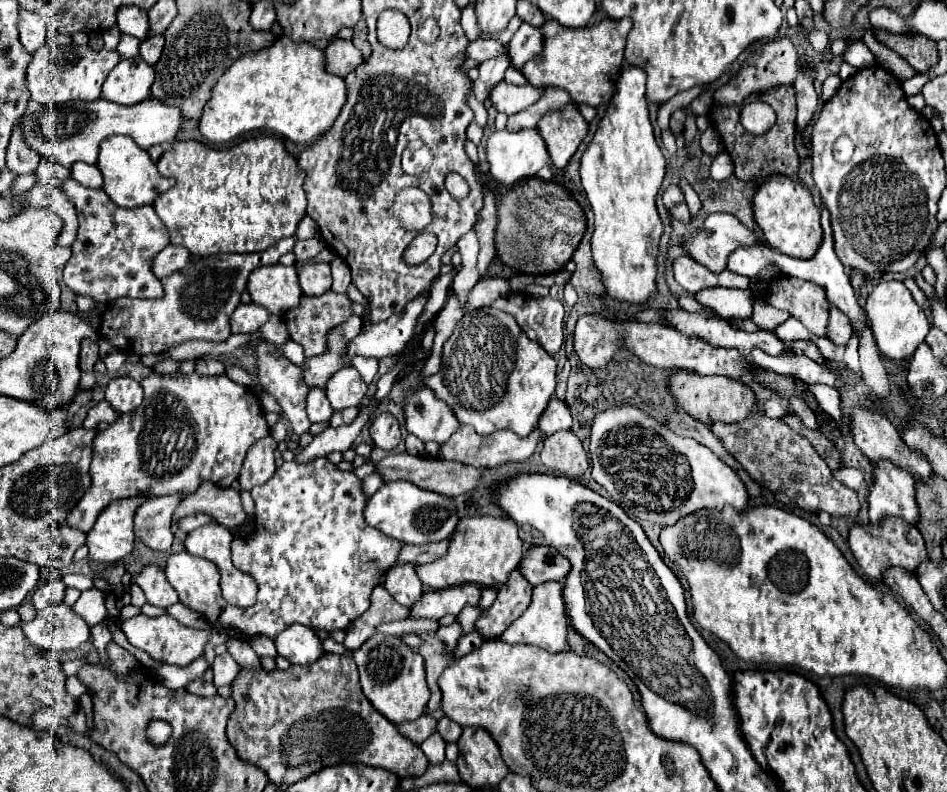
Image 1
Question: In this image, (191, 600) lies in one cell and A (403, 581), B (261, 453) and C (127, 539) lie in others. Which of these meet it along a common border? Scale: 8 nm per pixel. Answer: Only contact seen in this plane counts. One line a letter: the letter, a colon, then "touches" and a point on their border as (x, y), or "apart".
A: touches (387, 572)
B: touches (266, 481)
C: apart

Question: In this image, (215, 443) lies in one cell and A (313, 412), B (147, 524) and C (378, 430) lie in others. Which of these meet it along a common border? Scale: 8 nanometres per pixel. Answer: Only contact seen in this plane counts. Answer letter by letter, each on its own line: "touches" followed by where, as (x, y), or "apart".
A: apart
B: touches (168, 494)
C: apart

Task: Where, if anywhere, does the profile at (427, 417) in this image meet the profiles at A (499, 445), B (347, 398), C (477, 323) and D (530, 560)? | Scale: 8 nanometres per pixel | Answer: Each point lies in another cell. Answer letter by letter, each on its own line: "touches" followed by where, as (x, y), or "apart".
A: touches (452, 435)
B: apart
C: touches (444, 401)
D: apart

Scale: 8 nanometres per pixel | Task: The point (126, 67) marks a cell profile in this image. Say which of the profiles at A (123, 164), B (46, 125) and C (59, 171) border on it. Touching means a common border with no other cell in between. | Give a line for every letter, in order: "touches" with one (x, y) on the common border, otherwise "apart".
A: apart
B: touches (123, 103)
C: apart

